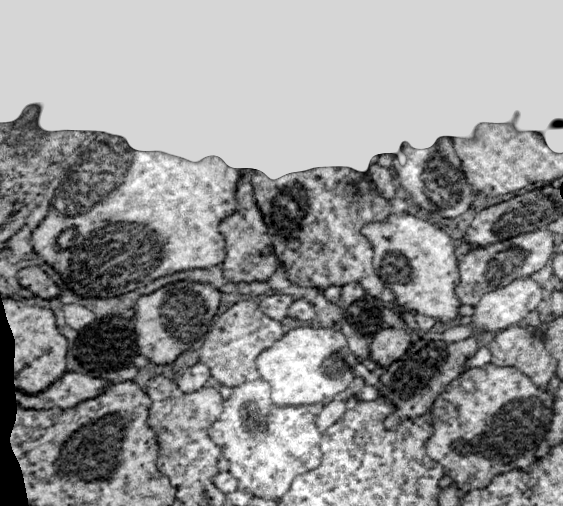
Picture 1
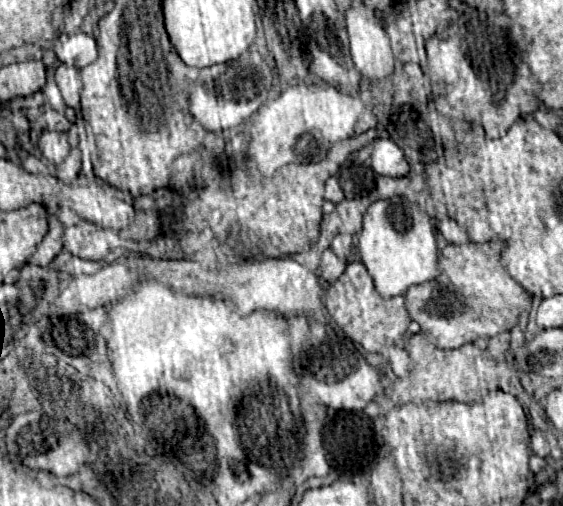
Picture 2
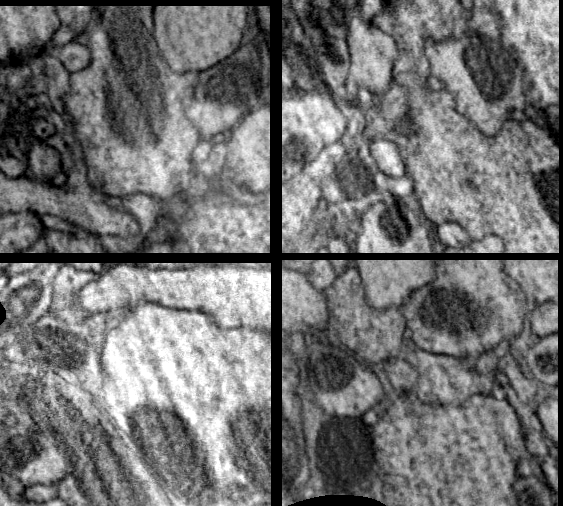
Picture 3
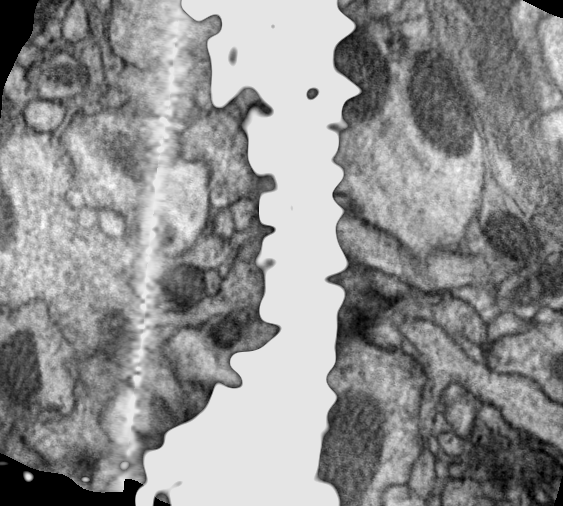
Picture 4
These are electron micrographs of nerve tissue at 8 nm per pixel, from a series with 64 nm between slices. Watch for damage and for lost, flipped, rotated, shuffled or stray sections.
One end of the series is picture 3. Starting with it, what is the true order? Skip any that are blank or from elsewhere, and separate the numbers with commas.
3, 4, 2, 1

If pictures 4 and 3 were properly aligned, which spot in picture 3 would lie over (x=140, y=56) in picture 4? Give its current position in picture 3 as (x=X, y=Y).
(x=480, y=407)

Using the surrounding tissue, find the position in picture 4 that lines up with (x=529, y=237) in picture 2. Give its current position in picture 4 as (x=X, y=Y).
(x=43, y=194)

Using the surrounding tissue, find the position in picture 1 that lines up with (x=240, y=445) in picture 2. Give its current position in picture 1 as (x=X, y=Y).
(x=86, y=239)

